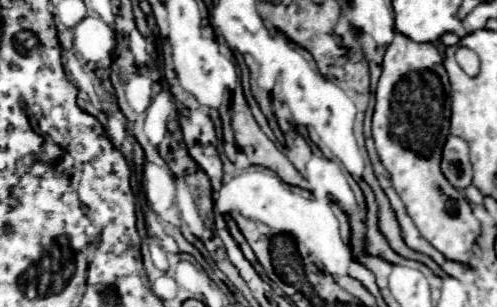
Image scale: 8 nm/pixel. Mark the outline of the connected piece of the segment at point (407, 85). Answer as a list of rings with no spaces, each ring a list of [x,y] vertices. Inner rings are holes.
[[[395,34],[381,64],[371,130],[377,154],[391,174],[393,188],[421,236],[447,260],[467,266],[481,228],[465,196],[447,182],[439,168],[451,116],[451,90],[441,62],[443,58],[435,44],[419,44],[403,34]]]

